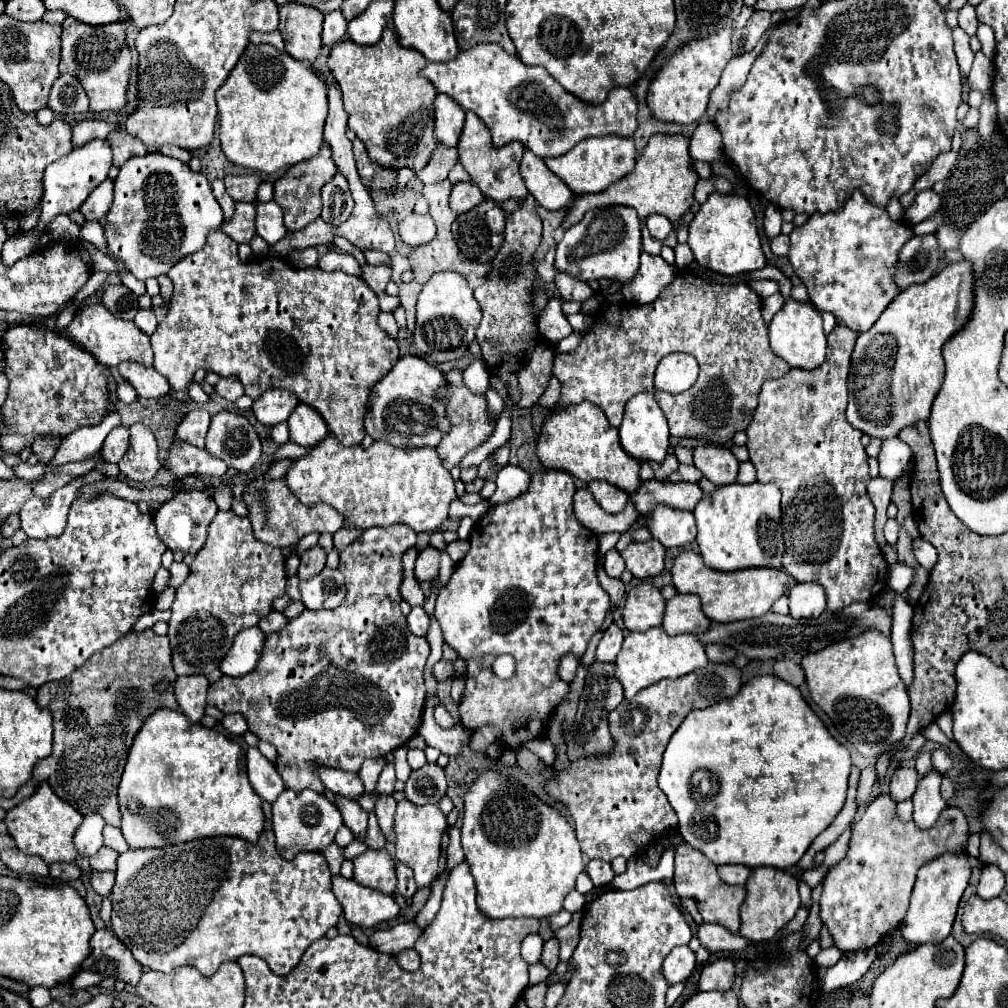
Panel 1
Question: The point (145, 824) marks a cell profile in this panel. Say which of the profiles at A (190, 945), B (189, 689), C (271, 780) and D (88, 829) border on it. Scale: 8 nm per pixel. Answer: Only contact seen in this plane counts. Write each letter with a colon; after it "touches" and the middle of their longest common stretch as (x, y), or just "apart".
A: touches (200, 838)
B: touches (187, 717)
C: touches (249, 779)
D: apart

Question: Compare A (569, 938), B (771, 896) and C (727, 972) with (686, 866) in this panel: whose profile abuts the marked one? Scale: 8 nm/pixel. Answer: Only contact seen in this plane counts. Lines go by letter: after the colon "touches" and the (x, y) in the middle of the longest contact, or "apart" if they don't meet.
A: apart
B: touches (739, 909)
C: apart

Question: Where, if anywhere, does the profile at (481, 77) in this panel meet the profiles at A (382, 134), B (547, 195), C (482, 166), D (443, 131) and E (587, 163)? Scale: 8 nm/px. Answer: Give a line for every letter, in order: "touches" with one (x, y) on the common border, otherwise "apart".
A: touches (428, 79)
B: touches (535, 154)
C: touches (490, 134)
D: touches (453, 99)
E: touches (588, 138)

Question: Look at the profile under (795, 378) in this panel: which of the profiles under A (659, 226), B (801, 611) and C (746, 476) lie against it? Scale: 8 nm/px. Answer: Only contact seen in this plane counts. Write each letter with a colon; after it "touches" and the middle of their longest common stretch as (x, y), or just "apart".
A: apart
B: touches (821, 586)
C: touches (754, 468)

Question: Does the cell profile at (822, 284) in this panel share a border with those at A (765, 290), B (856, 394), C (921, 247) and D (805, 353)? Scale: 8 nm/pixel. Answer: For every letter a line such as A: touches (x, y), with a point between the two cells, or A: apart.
A: apart
B: touches (881, 313)
C: touches (895, 263)
D: touches (814, 306)

